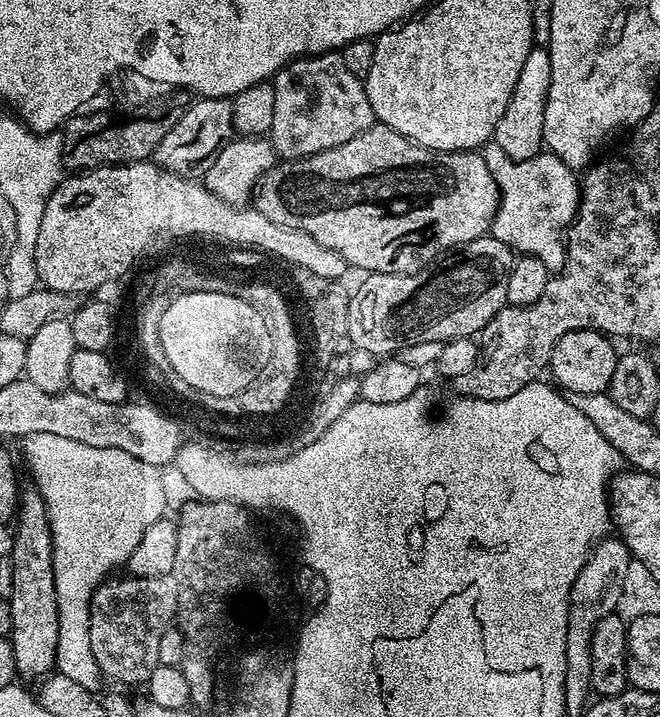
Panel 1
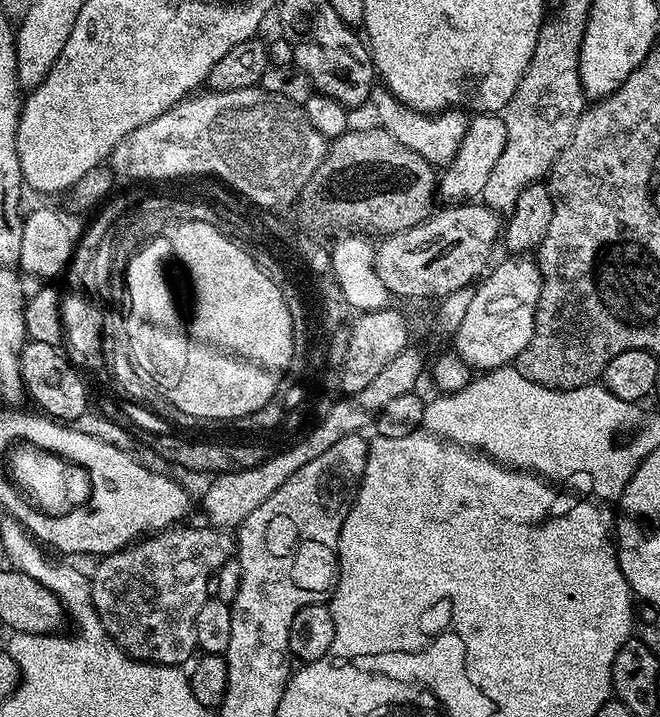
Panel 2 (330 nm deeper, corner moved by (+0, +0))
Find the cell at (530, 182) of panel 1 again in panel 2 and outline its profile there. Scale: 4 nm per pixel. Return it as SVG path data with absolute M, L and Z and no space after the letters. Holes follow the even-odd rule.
M383 86L373 87L370 108L376 111L375 123L379 127L394 134L398 142L414 150L414 154L426 158L426 162L433 166L448 165L458 154L458 146L462 146L462 138L466 138L469 117L462 108L446 108L442 112L431 114L419 112L409 104L402 103L390 89Z

